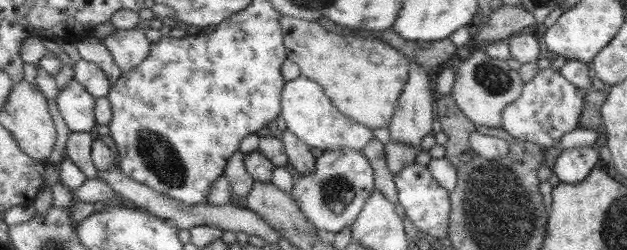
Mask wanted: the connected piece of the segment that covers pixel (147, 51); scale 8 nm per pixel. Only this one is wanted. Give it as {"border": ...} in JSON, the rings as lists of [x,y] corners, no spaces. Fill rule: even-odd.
{"border":[[[141,24],[132,29],[116,29],[104,38],[124,73],[139,68],[151,56],[153,43],[147,38],[147,29]]]}

